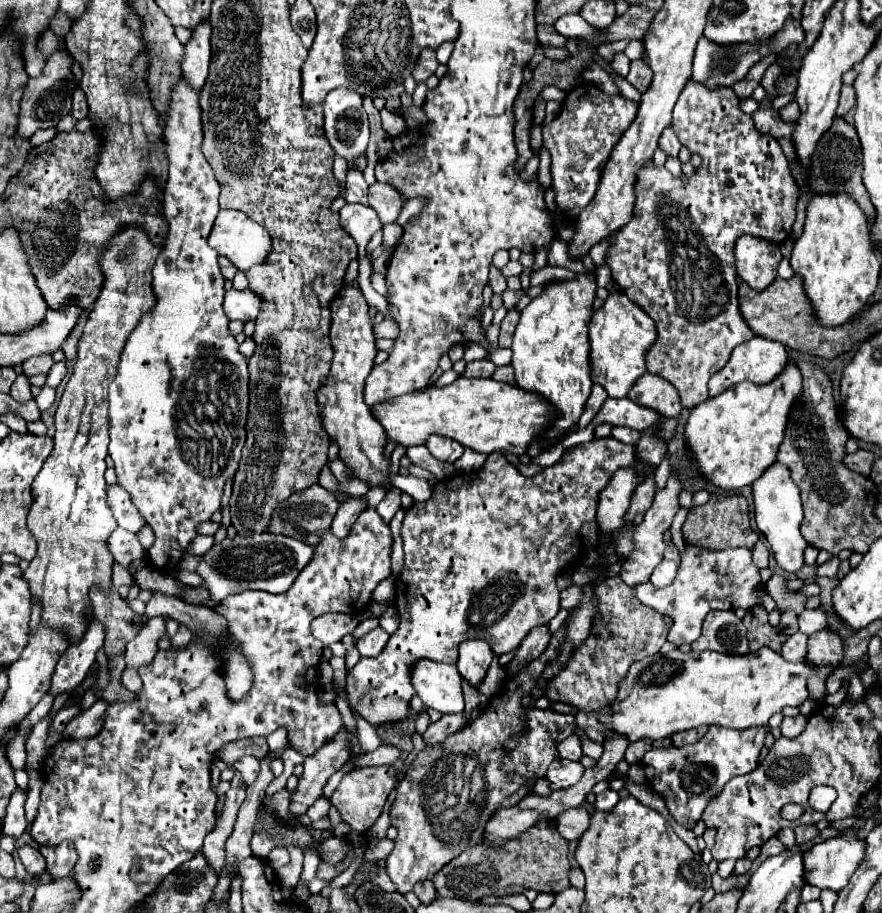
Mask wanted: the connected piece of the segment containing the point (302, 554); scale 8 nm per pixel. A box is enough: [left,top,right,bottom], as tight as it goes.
[196,535,314,607]

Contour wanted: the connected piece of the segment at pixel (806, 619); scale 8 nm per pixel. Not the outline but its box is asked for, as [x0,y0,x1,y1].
[798,609,826,635]

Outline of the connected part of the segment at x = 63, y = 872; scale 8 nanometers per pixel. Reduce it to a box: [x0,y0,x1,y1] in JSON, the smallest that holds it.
[40,843,76,879]

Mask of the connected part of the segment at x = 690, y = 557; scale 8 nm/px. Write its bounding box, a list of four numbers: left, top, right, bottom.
[636,543,764,647]

